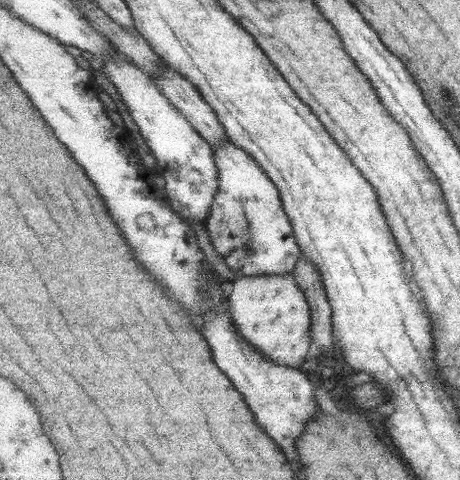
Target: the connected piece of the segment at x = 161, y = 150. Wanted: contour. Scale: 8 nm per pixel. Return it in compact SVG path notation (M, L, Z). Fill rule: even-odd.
M121 55L102 59L105 64L102 72L118 91L122 102L126 105L128 112L138 125L140 135L149 146L157 160L157 164L164 170L162 176L166 181L166 195L173 210L192 222L201 222L207 228L208 218L210 217L212 206L214 206L214 197L218 196L220 189L219 169L211 143L208 143L199 134L199 131L195 130L195 127L187 120L187 117L179 110L179 107L175 106L175 103L172 103L166 94L163 94L154 76Z

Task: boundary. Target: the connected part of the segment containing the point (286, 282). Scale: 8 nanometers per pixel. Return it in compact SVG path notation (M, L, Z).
M294 275L241 277L229 284L230 315L238 333L262 355L279 366L303 364L312 338L311 305Z

